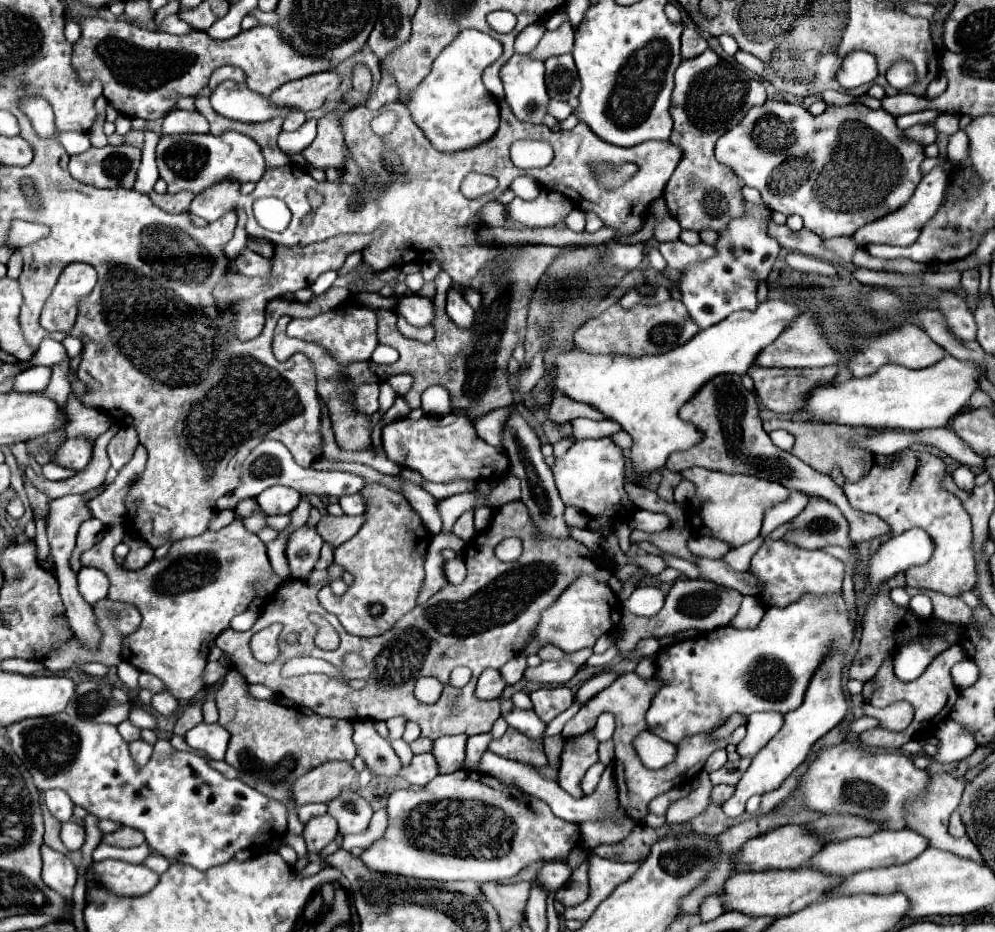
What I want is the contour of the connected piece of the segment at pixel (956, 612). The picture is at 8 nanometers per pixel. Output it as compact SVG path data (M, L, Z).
M919 589L921 593L929 595L933 601L933 615L937 619L945 619L949 623L957 623L957 625L975 625L973 621L973 609L969 605L963 603L961 597L951 597L939 591L927 591L927 589Z

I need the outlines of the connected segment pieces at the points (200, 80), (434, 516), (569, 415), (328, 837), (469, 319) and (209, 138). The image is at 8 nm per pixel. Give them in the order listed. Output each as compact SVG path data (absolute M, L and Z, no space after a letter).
M69 11L65 13L65 19L71 19L81 27L81 37L73 45L71 57L77 75L83 83L99 79L105 87L105 99L121 115L131 119L141 117L149 121L165 117L171 109L177 107L181 95L195 95L201 87L209 83L211 73L223 65L243 69L243 73L247 75L247 87L261 97L269 97L275 107L295 109L303 113L321 107L341 81L335 71L327 71L333 67L329 61L319 61L315 57L303 57L301 53L295 53L279 37L279 31L269 25L257 25L249 31L241 31L231 39L215 41L205 31L169 35L149 31L135 23L119 19L107 21L101 17L71 15Z
M399 477L403 481L403 495L409 499L411 507L419 513L421 521L423 521L423 527L431 533L431 535L437 535L441 531L441 515L437 511L437 503L439 499L435 499L431 493L427 493L425 489L405 481L403 477Z
M555 395L551 407L549 407L549 419L555 423L555 425L561 425L561 423L567 423L567 421L573 421L577 417L587 417L587 419L603 419L601 413L595 413L595 409L591 409L589 405L583 405L583 403L577 403L577 401L571 401L563 395Z
M327 813L311 819L303 831L309 853L319 853L323 847L327 847L337 837L337 831L339 831L337 821Z
M449 289L447 293L447 315L449 319L459 327L459 329L471 329L471 325L475 323L475 313L467 305L467 301L463 301L463 293Z
M235 131L223 135L161 135L157 143L157 167L159 177L167 183L167 193L177 193L185 189L199 193L223 179L257 183L259 177L265 173L265 161L259 145L251 137Z

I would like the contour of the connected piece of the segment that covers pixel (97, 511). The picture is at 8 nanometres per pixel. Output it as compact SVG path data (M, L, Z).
M139 445L139 449L135 451L135 457L129 461L129 465L125 465L119 471L117 479L99 497L95 497L87 503L87 507L95 519L103 521L109 527L125 523L125 517L127 517L125 497L127 497L133 481L143 475L145 461L147 461L147 451Z

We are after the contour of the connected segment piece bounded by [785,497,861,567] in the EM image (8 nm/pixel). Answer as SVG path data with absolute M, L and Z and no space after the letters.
M809 497L809 505L791 521L793 531L785 535L785 541L791 541L805 549L839 545L853 553L853 567L861 563L857 547L849 539L849 523L841 517L839 509L829 501L819 501Z

